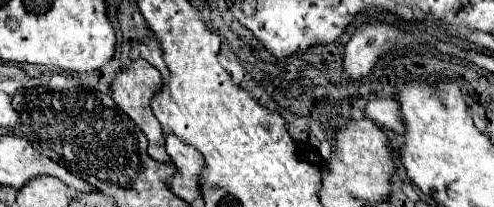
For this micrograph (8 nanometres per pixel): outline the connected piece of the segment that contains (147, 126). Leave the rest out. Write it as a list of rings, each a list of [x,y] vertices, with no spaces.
[[[136,59],[134,65],[130,69],[124,69],[122,73],[116,75],[114,83],[112,83],[112,97],[116,101],[116,105],[130,117],[134,119],[134,123],[142,129],[142,133],[146,135],[148,139],[148,153],[152,155],[152,159],[158,159],[160,163],[166,163],[170,161],[168,153],[164,151],[164,133],[162,133],[162,127],[158,123],[158,119],[154,117],[152,109],[150,109],[150,101],[152,101],[152,95],[156,95],[160,91],[160,85],[162,85],[162,77],[160,73],[150,65],[146,63],[144,59]]]

